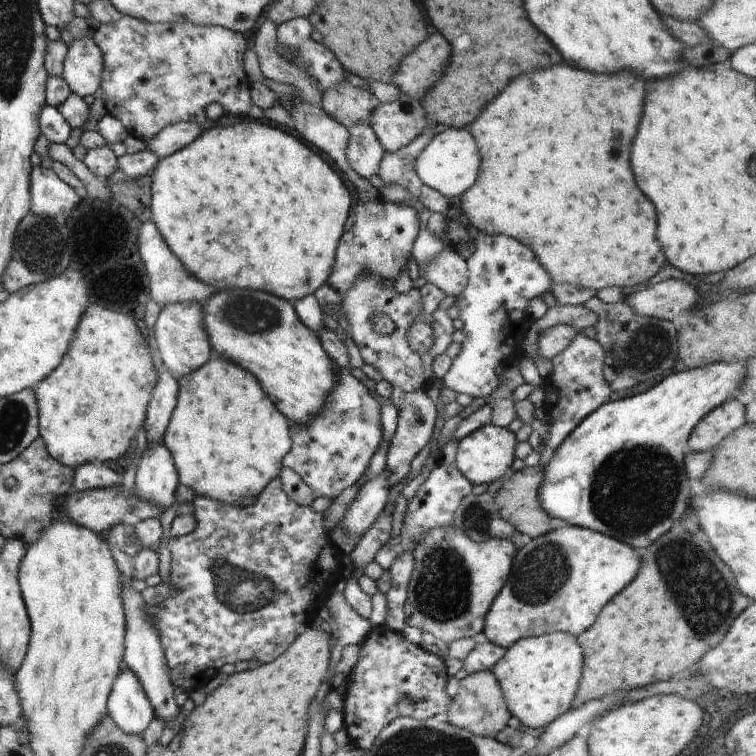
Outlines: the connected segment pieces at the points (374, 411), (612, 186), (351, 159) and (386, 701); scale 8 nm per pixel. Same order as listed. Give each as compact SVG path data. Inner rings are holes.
M336 366L336 386L328 396L328 402L320 410L320 414L308 424L289 422L292 448L283 458L283 466L294 470L313 491L314 498L330 497L333 500L349 486L356 483L369 467L370 458L380 448L384 434L379 421L379 404L372 397L368 388L354 377L349 368Z
M560 64L560 66L523 74L510 81L506 88L503 88L503 92L473 123L469 124L469 131L478 144L478 154L480 154L480 174L476 178L476 184L462 194L460 202L460 208L470 222L470 229L474 231L477 229L489 235L509 236L520 244L524 244L534 251L540 264L548 272L552 282L556 284L568 283L580 288L599 291L608 286L622 288L648 282L667 261L660 248L659 240L656 240L654 206L640 194L640 190L636 190L636 184L634 184L632 172L630 172L630 162L628 162L630 144L632 144L632 138L636 136L638 120L642 114L642 104L644 104L644 80L642 80L642 76L638 76L630 70L620 70L616 74L594 74L588 70L570 68L566 64Z
M354 124L348 130L348 148L346 158L354 172L366 179L378 175L384 149L370 124Z
M385 625L373 628L359 646L358 661L346 677L346 690L343 693L343 728L352 746L367 751L380 734L380 730L398 717L412 717L416 720L444 717L452 699L446 692L448 676L445 661L440 656L423 649L420 644L410 642L402 633L390 632Z

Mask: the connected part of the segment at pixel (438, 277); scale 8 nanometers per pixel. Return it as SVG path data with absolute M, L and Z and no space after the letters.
M444 249L419 272L448 296L458 296L468 284L467 261L453 250Z

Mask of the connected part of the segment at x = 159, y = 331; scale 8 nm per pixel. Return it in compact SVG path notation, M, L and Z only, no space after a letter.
M199 302L168 304L161 308L154 325L154 335L160 358L174 380L182 380L184 376L202 368L214 356L213 348L208 342L208 334L202 326L202 318L204 314L202 314L202 305Z

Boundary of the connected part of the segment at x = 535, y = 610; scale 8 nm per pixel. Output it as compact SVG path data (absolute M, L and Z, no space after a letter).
M557 522L548 534L531 539L522 548L517 549L508 580L490 606L480 638L507 649L519 639L560 631L577 637L581 632L588 630L594 624L600 610L636 578L638 570L639 550L632 548L630 544L598 531Z

